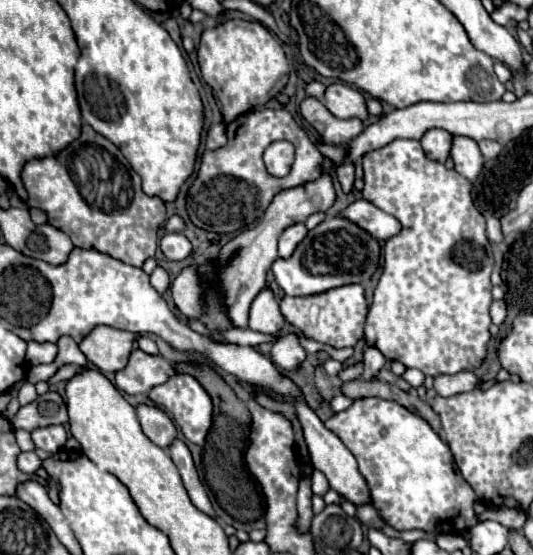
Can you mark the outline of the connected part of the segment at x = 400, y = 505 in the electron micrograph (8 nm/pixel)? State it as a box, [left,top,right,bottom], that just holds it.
[325,397,477,533]

